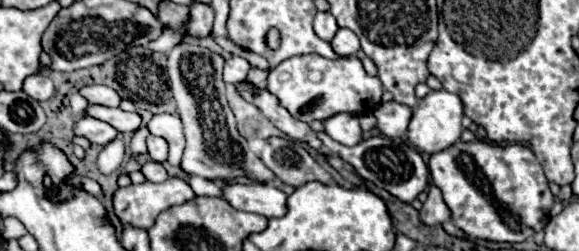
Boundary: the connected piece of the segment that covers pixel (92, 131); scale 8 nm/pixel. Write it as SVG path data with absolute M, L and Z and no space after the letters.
M80 118L74 124L74 136L84 136L88 138L92 144L108 144L116 138L116 130L112 130L112 126L108 126L106 122L94 120L94 118Z

